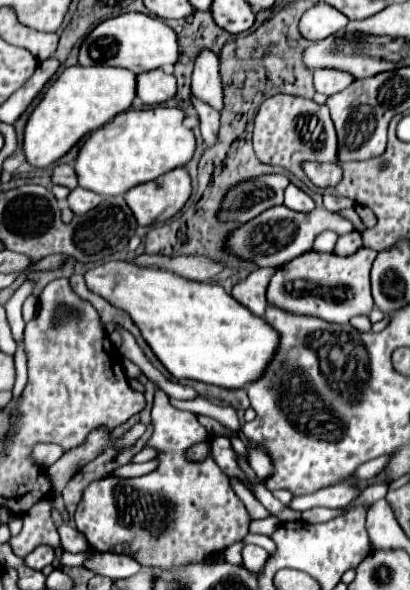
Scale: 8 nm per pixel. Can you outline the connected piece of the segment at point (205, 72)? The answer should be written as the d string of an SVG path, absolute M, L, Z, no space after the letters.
M203 48L195 58L193 68L193 94L197 98L205 98L215 110L221 110L221 74L219 74L219 58L209 50Z

